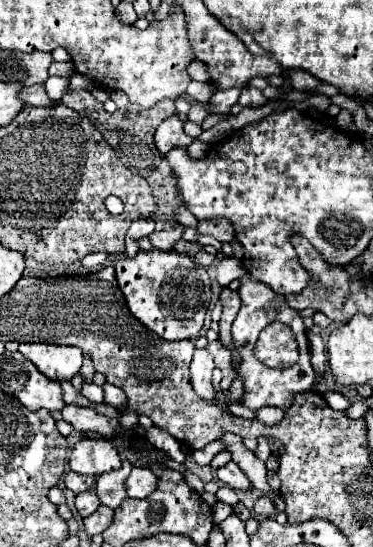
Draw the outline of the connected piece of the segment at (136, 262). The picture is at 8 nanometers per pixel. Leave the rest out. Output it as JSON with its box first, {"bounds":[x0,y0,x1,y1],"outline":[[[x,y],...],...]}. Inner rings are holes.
{"bounds":[115,251,211,341],"outline":[[[139,251],[137,257],[121,257],[115,261],[119,287],[127,299],[129,311],[163,339],[181,341],[195,339],[205,321],[211,303],[211,279],[201,263],[187,253],[177,251]]]}

